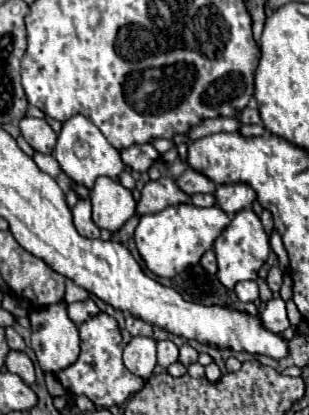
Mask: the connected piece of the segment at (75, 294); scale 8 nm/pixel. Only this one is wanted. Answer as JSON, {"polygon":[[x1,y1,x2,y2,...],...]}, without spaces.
{"polygon":[[67,281,67,289,65,289,65,303,75,303,75,301,85,301,89,299,89,293,81,287,77,287,73,281]]}

